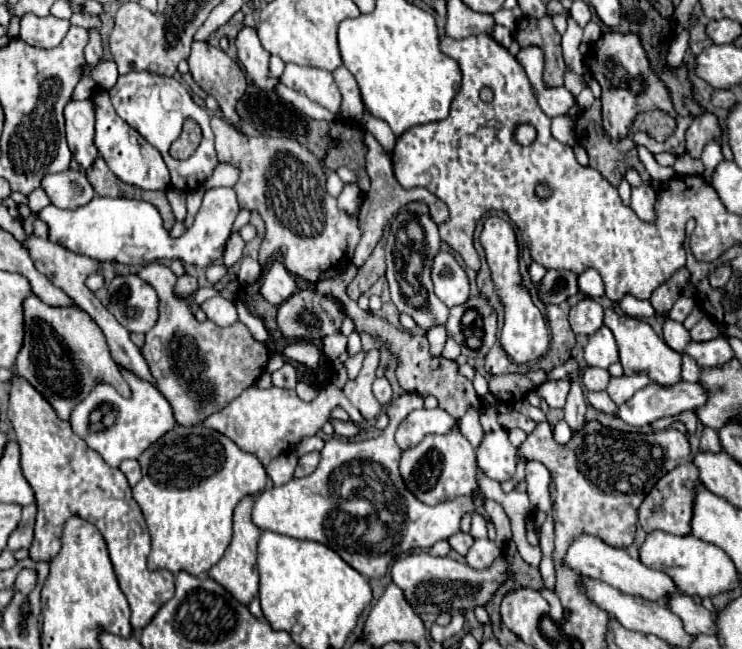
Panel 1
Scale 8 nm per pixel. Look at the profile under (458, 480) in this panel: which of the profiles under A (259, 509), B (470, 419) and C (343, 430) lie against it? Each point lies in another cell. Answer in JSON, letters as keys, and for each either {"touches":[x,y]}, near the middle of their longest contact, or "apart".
{"A":{"touches":[416,496]},"B":{"touches":[466,439]},"C":"apart"}

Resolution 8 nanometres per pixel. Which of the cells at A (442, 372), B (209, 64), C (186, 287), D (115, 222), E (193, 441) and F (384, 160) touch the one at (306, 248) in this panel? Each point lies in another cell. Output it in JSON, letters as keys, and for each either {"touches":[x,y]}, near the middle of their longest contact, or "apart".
{"A":{"touches":[334,276]},"B":{"touches":[231,125]},"C":"apart","D":{"touches":[236,197]},"E":"apart","F":{"touches":[358,240]}}

